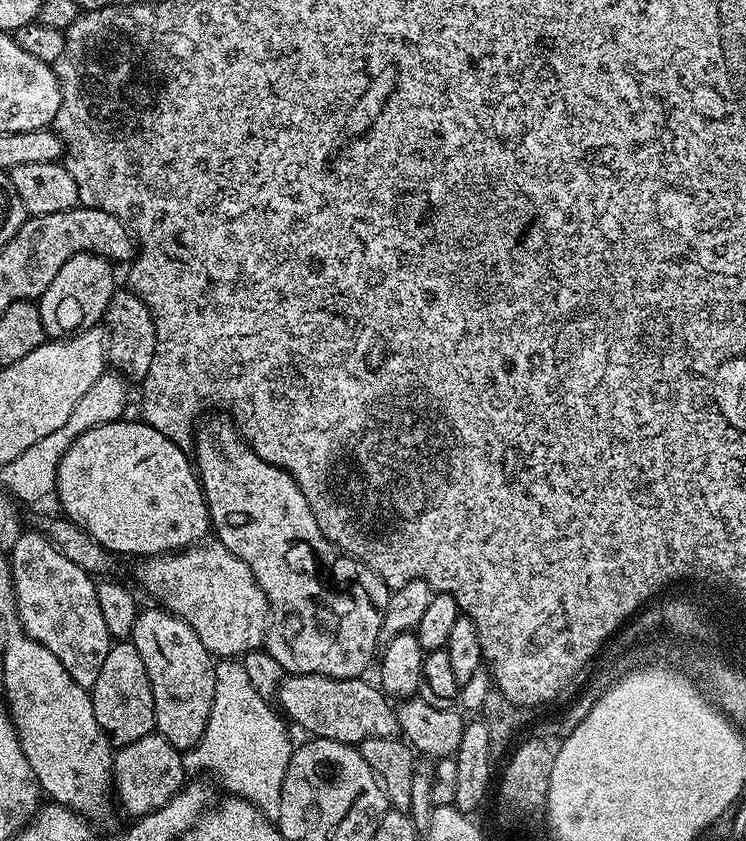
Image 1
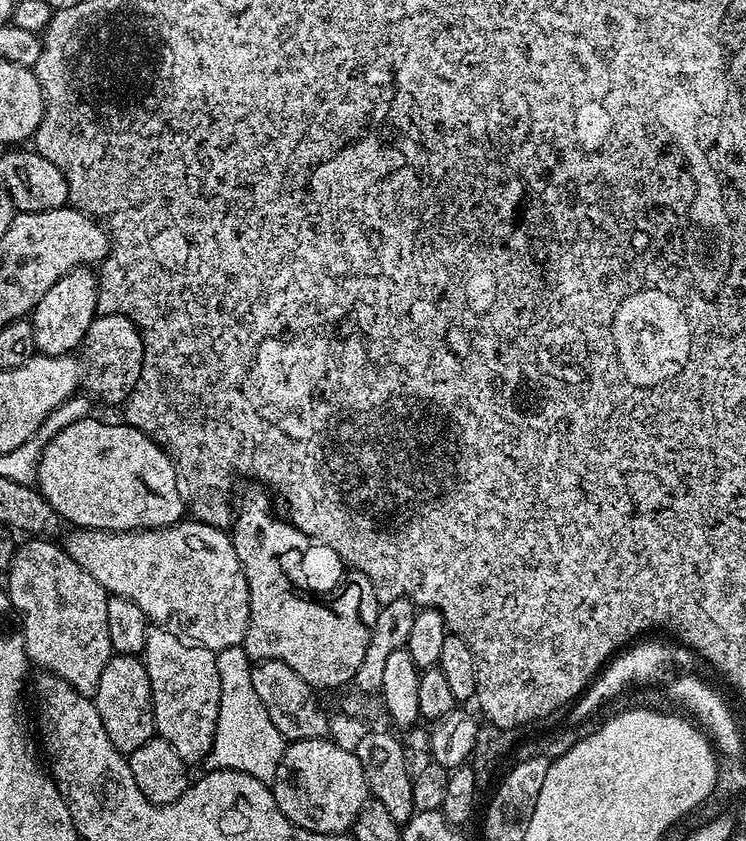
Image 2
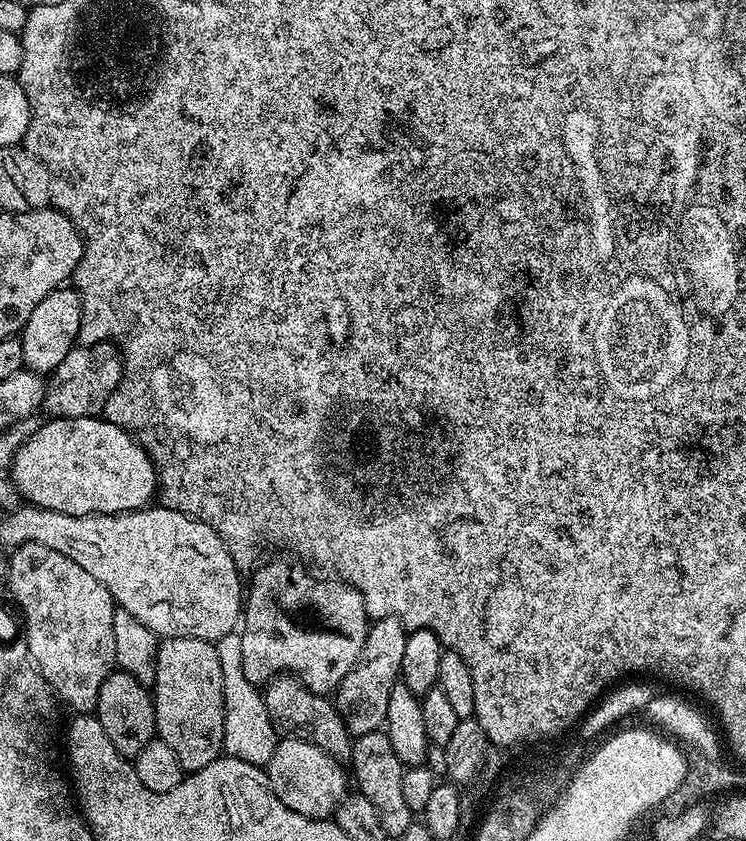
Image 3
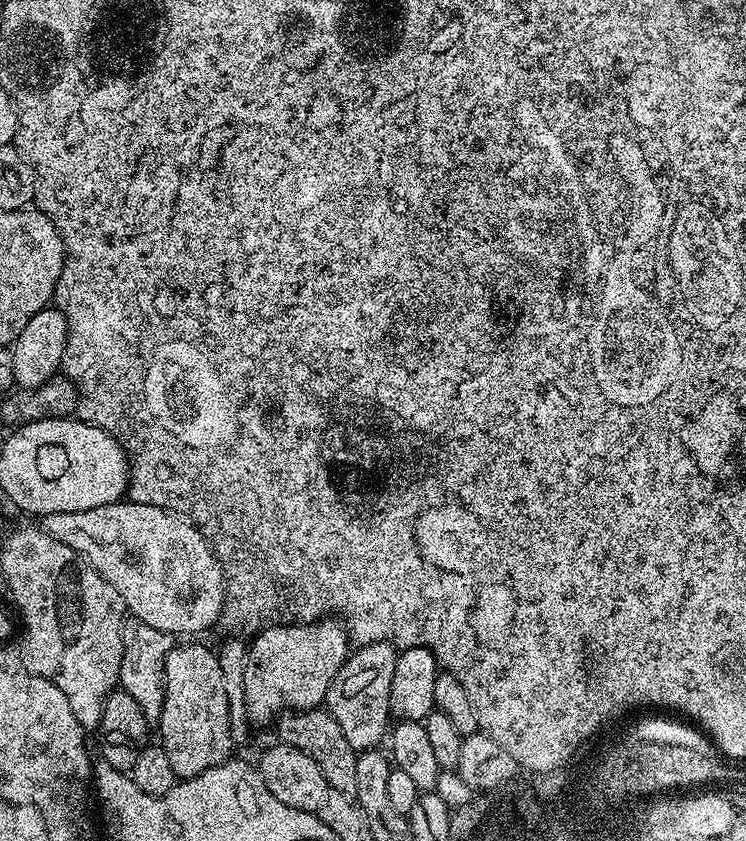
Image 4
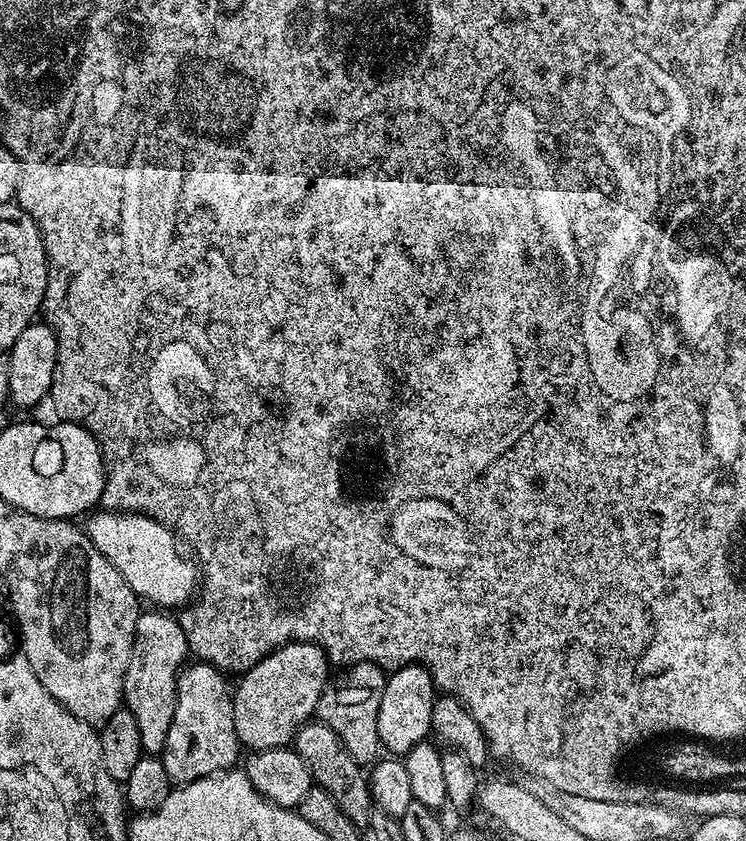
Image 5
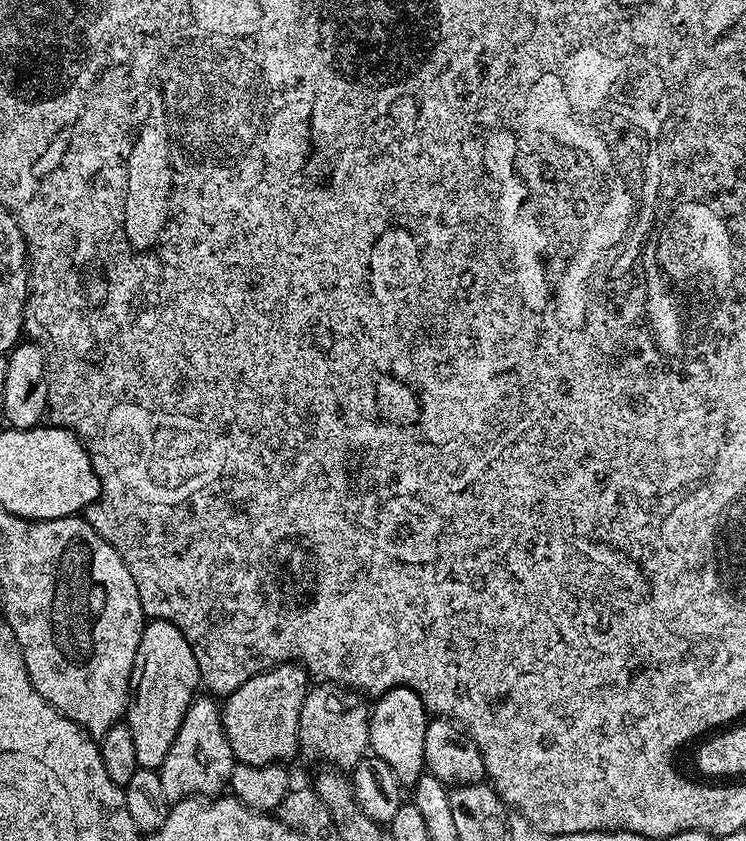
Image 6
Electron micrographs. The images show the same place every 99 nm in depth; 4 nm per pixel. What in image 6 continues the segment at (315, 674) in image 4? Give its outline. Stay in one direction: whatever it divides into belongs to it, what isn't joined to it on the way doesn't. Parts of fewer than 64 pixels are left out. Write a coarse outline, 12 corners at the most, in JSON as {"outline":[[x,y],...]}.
{"outline":[[279,664],[223,697],[230,750],[250,766],[300,752],[303,664]]}

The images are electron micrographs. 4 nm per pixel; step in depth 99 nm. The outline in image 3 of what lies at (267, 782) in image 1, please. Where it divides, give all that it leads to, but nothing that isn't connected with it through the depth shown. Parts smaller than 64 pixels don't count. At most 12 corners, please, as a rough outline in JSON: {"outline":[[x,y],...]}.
{"outline":[[241,636],[215,645],[224,752],[265,767],[278,737],[243,673]]}

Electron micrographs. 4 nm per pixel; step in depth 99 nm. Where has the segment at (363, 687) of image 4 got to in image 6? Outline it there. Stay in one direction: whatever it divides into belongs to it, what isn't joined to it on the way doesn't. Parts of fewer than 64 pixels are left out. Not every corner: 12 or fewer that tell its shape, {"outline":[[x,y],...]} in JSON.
{"outline":[[338,684],[309,687],[300,752],[351,770],[365,759],[370,704]]}

